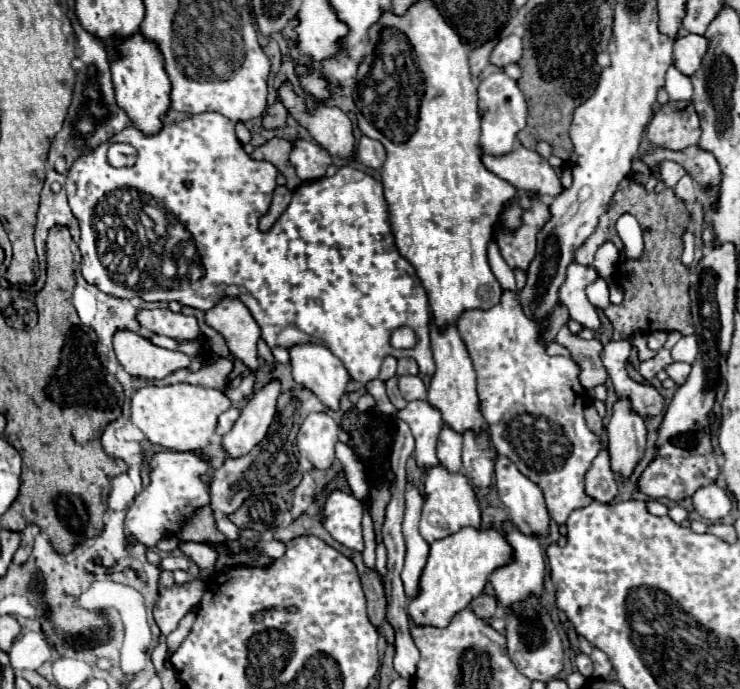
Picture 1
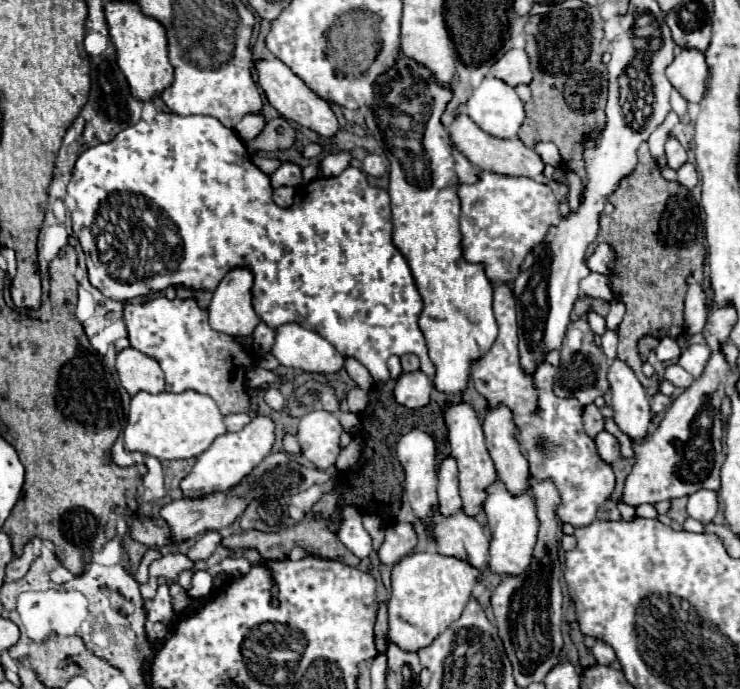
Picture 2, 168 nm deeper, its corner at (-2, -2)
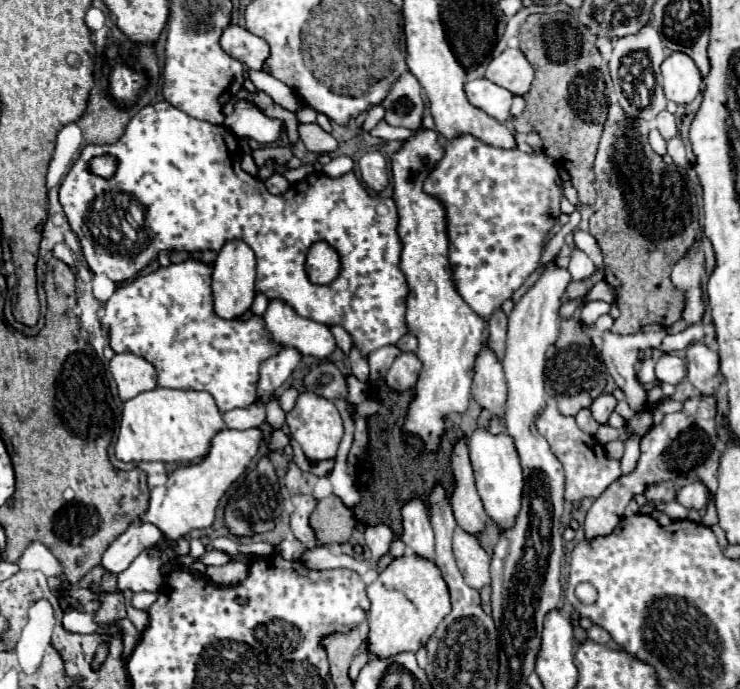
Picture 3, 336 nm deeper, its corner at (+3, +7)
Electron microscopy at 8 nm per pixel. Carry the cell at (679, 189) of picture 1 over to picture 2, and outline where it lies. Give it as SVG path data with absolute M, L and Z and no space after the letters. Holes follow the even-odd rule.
M684 164L680 170L678 170L678 182L682 186L686 186L688 190L692 190L696 184L698 184L698 174L696 174L696 168L692 164Z

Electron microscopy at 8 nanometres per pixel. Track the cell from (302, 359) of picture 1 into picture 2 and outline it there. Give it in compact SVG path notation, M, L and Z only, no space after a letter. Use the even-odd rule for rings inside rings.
M284 324L276 330L276 342L270 350L282 366L304 372L332 374L344 368L344 356L312 330L300 324Z

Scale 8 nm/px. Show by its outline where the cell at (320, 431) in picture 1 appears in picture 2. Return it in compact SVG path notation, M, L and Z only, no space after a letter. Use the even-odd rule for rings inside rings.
M310 412L300 420L298 428L298 442L302 446L302 454L318 468L318 470L332 470L336 458L340 454L340 436L342 426L336 414L330 412Z

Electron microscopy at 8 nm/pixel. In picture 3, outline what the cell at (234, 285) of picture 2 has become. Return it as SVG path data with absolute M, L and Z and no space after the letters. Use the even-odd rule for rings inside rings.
M231 239L221 247L215 259L215 269L213 269L215 313L223 319L237 319L247 309L251 309L253 297L255 297L255 253L245 241Z

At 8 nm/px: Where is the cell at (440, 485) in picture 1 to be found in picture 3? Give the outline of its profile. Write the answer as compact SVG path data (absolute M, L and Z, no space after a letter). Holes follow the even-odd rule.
M461 527L455 529L453 537L453 553L457 559L457 565L465 577L465 583L473 589L481 589L491 583L489 577L489 561L491 557L483 551L477 537L465 533Z

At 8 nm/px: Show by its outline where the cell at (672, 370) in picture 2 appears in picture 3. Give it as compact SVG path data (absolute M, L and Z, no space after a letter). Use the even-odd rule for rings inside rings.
M663 353L657 363L655 363L655 373L657 373L657 379L663 381L663 383L671 383L671 385L679 385L687 371L685 371L685 361L675 357L675 355L669 355L669 353Z

